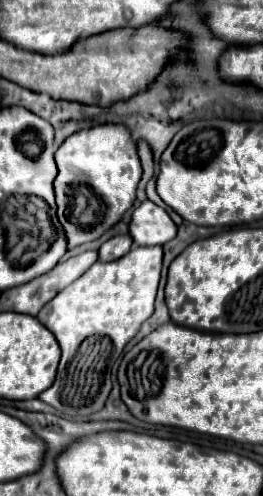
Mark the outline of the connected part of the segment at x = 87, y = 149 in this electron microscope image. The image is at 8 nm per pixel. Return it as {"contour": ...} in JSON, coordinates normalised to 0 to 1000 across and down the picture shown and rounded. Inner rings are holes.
{"contour":[[[384,250],[338,262],[285,266],[209,306],[209,327],[217,327],[224,351],[202,367],[202,383],[217,403],[217,440],[255,480],[255,504],[300,492],[369,484],[460,444],[475,423],[506,415],[513,383],[544,343],[521,315],[521,290],[506,286],[483,254]],[[278,395],[361,395],[376,403],[376,431],[369,423],[354,423],[354,411],[331,407],[331,415],[308,419],[300,440],[278,440],[270,431],[270,444],[262,444],[262,427],[278,427]],[[316,452],[331,452],[338,460],[323,460]]]}

